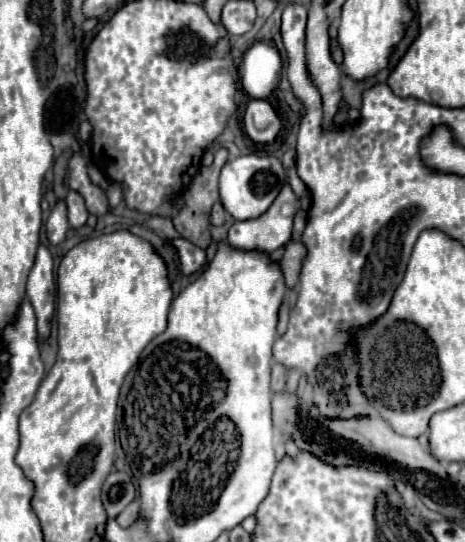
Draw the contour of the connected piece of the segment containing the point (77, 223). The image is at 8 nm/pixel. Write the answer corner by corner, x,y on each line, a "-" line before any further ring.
69,192
67,198
65,198
65,204
67,204
67,218
69,218
69,224
73,228
81,228
85,226
87,222
87,208
85,208
85,200
79,192

